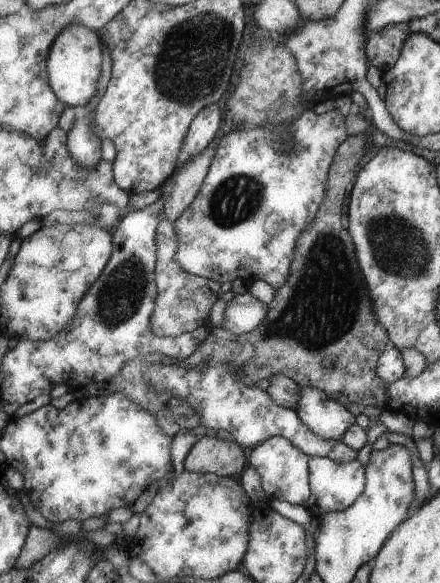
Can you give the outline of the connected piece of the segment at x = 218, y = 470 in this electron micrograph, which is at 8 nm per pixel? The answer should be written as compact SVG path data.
M204 436L185 457L184 467L197 474L214 474L229 478L241 477L246 465L244 451L236 440Z

